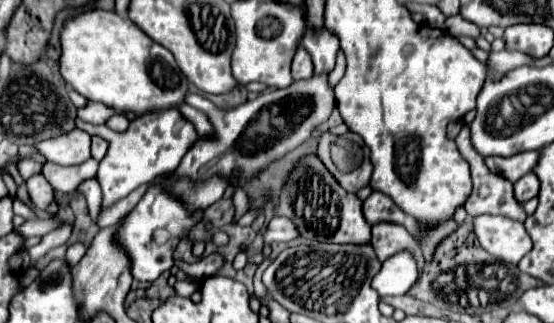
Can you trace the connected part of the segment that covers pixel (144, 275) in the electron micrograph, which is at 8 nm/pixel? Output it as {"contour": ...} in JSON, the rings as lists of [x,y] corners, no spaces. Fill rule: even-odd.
{"contour":[[[155,185],[151,187],[143,199],[137,203],[137,207],[121,221],[121,227],[117,231],[119,245],[129,253],[131,259],[131,273],[137,281],[153,283],[163,271],[169,271],[173,267],[173,251],[181,239],[181,235],[189,229],[193,229],[201,221],[203,211],[197,211],[193,215],[187,213],[187,209],[171,197],[163,187]]]}

